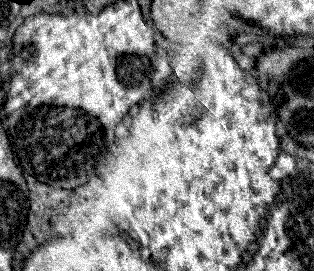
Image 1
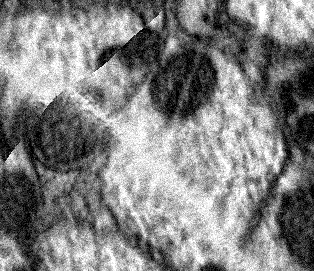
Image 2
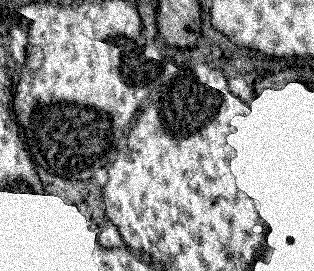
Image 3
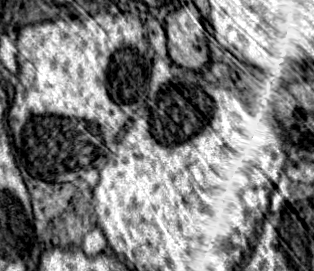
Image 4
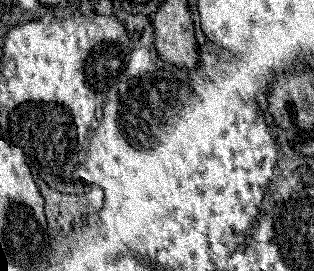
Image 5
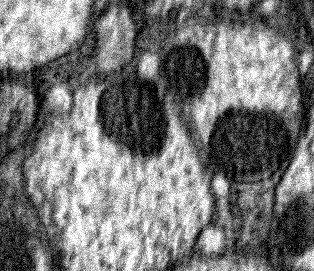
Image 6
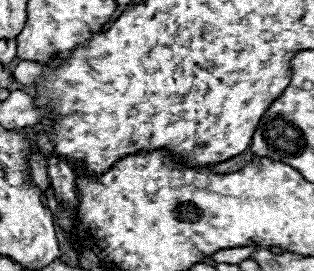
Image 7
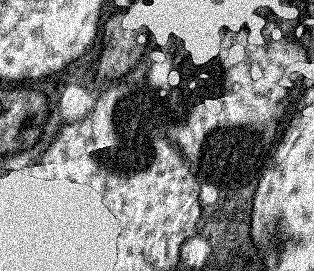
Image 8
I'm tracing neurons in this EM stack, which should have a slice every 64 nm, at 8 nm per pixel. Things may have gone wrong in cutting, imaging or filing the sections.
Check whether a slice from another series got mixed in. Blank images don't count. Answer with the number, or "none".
7

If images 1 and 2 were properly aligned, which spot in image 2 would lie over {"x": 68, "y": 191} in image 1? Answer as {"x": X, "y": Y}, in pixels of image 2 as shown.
{"x": 74, "y": 170}

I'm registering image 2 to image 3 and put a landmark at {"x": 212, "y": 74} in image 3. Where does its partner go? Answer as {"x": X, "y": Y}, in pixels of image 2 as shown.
{"x": 228, "y": 67}

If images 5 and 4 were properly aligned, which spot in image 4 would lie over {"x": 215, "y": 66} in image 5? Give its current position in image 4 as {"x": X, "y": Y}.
{"x": 233, "y": 78}

